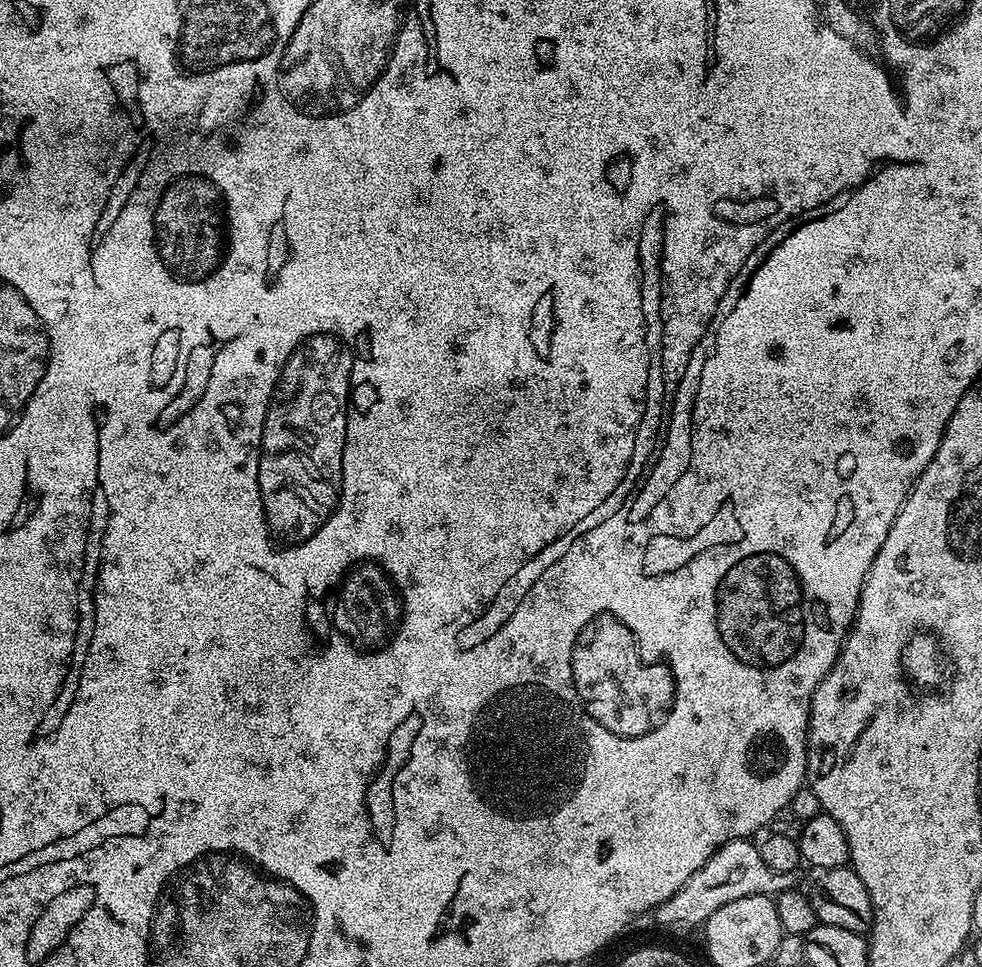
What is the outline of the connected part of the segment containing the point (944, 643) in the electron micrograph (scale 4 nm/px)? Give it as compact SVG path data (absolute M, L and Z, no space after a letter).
M912 628L908 636L904 636L904 644L900 644L900 652L896 652L896 680L900 680L900 716L912 716L912 708L920 708L924 700L948 700L952 696L952 688L956 688L956 676L960 676L960 668L956 668L956 656L952 656L952 648L948 648L948 640L944 640L944 632L940 628Z

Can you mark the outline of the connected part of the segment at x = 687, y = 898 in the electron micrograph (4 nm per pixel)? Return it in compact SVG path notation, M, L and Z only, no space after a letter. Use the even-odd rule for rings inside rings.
M748 838L732 840L716 849L715 854L669 900L654 909L657 922L668 928L674 927L675 924L680 928L692 928L695 924L697 927L703 925L704 921L710 918L710 914L714 914L714 910L722 910L726 902L751 896L775 898L780 893L797 887L796 872L770 870L770 866L762 862L759 847L752 843Z

